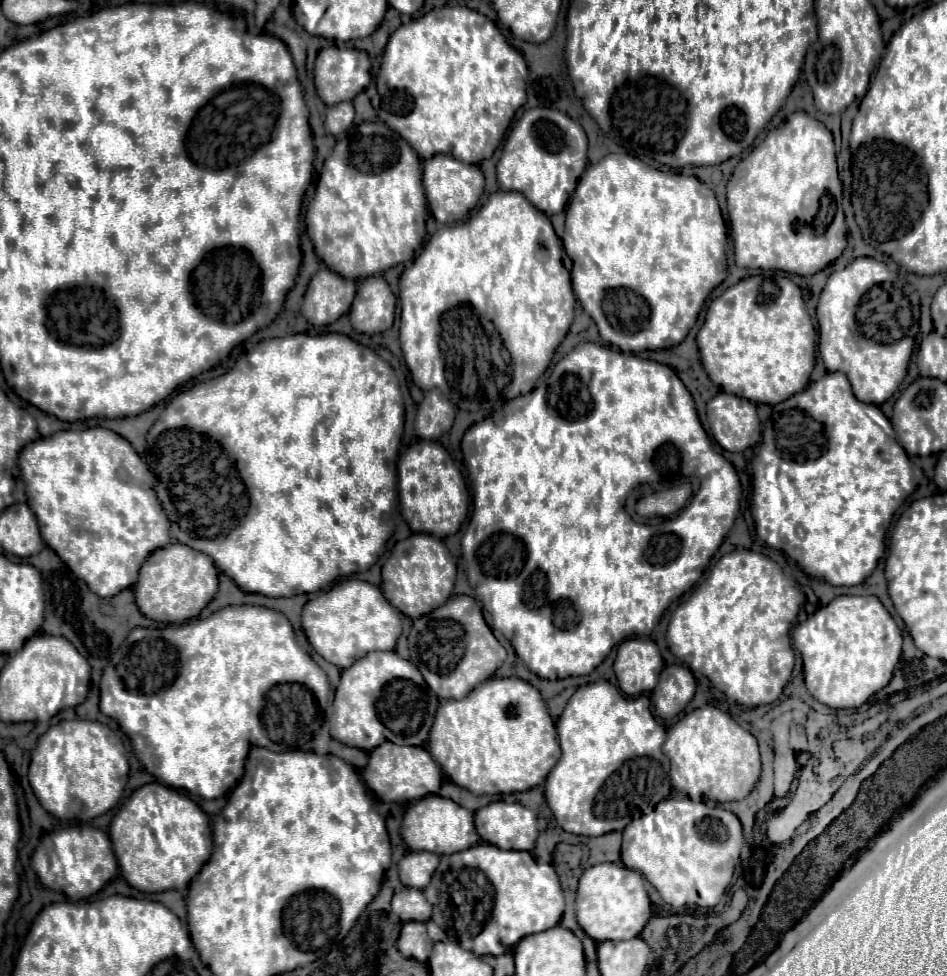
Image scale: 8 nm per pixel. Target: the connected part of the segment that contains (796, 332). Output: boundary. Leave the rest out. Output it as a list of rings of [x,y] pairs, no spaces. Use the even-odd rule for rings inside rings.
[[[752,275],[726,289],[712,300],[706,311],[706,321],[696,337],[702,365],[708,377],[726,393],[740,395],[754,403],[776,405],[800,391],[810,381],[816,361],[816,331],[806,311],[802,291],[788,277]]]

